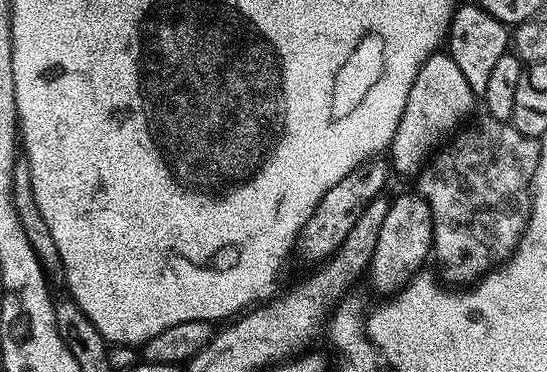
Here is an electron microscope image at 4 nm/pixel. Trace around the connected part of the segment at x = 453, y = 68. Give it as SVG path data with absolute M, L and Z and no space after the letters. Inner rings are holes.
M437 52L425 60L424 66L417 72L412 88L405 103L404 114L401 115L400 125L390 147L391 169L395 175L415 177L419 175L427 162L464 122L462 121L472 110L476 94L465 81L464 74L449 53Z

